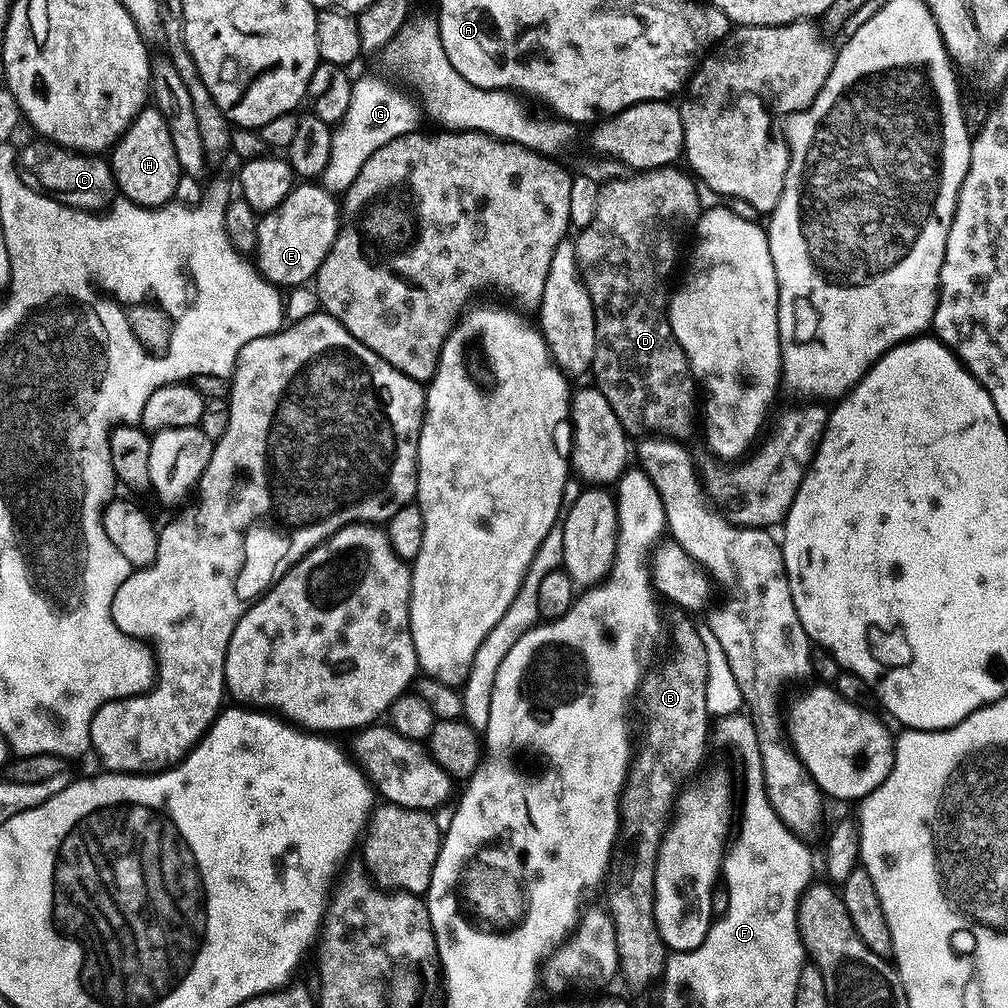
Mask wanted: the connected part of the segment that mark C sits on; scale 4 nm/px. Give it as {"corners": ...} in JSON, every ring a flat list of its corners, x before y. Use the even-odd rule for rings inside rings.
{"corners":[[36,138,33,144,28,144,24,149,22,147,19,149,18,167,22,182,26,182,26,186,30,186,30,190,38,190,66,206,77,208,83,212,103,213,118,196,112,165,100,154,73,152,70,148,63,148,60,144,53,144,51,140]]}

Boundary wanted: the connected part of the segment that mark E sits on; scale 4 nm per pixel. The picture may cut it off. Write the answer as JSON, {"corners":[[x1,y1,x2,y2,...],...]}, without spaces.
{"corners":[[300,182,274,210,258,220,254,263,265,280,284,290,304,286,315,277,340,229,340,209,329,189,316,182]]}

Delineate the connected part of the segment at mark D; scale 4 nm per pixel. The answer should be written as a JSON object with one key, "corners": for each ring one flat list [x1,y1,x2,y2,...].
{"corners":[[680,166,645,168,633,171,631,174,621,174,613,180,603,181,600,184,598,206,594,210,594,218,590,222,590,226,579,229,574,236,576,265,580,268,580,279,584,281,586,290,590,294,590,302,594,306,594,314,596,315,596,353,590,369,591,375,596,375,594,386,604,395,606,402,610,402,610,410,614,410,614,414,623,426,625,433,632,438,644,438,649,434,655,434,660,438,671,438,677,442,684,442,687,441,687,436,695,428,697,431,698,428,698,385,696,377,692,375,686,354,682,350,682,346,678,346,678,338,674,338,674,330,670,330,670,322,668,321,668,302,670,299,668,279,671,278,672,271,676,268,676,255,680,252,680,243,683,242,684,235,687,232,689,235,693,231,702,211,697,181,683,167,681,168]]}

